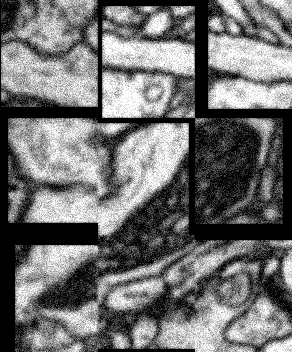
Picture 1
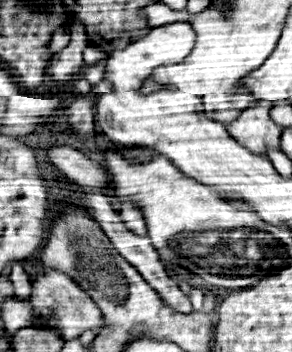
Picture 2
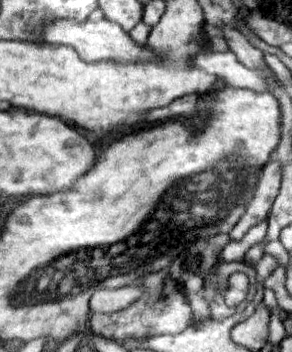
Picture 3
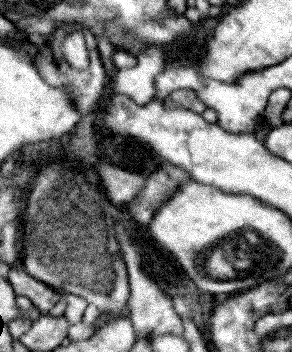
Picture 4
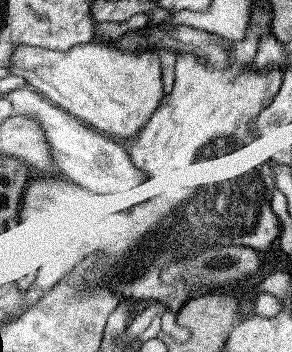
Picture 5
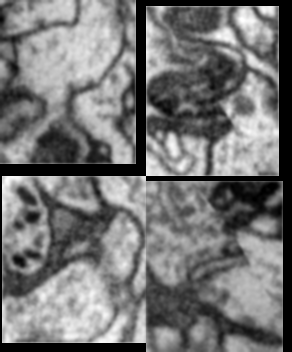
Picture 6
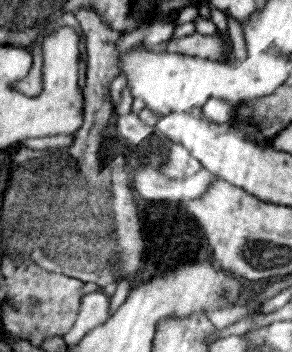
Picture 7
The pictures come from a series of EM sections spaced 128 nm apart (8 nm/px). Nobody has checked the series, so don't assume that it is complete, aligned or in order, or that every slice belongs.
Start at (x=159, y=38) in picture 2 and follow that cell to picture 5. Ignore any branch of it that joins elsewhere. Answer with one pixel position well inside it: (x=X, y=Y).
(x=229, y=16)

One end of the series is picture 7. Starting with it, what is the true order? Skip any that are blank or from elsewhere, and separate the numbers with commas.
7, 4, 2, 6, 5, 1, 3

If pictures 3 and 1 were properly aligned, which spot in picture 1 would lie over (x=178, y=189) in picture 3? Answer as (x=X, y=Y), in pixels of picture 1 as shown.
(x=164, y=199)

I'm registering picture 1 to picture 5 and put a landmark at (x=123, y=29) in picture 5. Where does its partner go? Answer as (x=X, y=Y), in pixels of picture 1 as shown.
(x=134, y=44)

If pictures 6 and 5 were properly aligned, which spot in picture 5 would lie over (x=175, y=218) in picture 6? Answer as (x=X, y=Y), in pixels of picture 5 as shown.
(x=24, y=11)

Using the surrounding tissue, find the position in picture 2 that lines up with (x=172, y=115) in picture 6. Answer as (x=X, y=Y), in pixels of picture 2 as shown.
(x=192, y=267)

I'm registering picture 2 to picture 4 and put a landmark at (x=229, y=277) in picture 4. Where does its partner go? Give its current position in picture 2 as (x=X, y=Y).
(x=243, y=275)

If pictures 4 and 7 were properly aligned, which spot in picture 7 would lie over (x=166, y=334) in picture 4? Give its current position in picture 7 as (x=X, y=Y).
(x=184, y=326)

